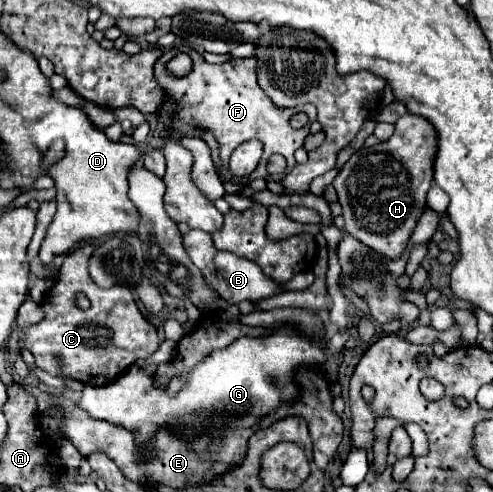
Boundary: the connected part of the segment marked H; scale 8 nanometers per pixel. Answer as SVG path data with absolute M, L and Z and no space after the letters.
M406 113L394 123L394 127L394 135L388 141L356 151L334 179L338 203L342 205L344 229L366 247L388 259L400 259L404 255L408 237L424 213L426 193L432 187L432 161L436 157L436 129L432 129L432 123L424 121L424 117Z

